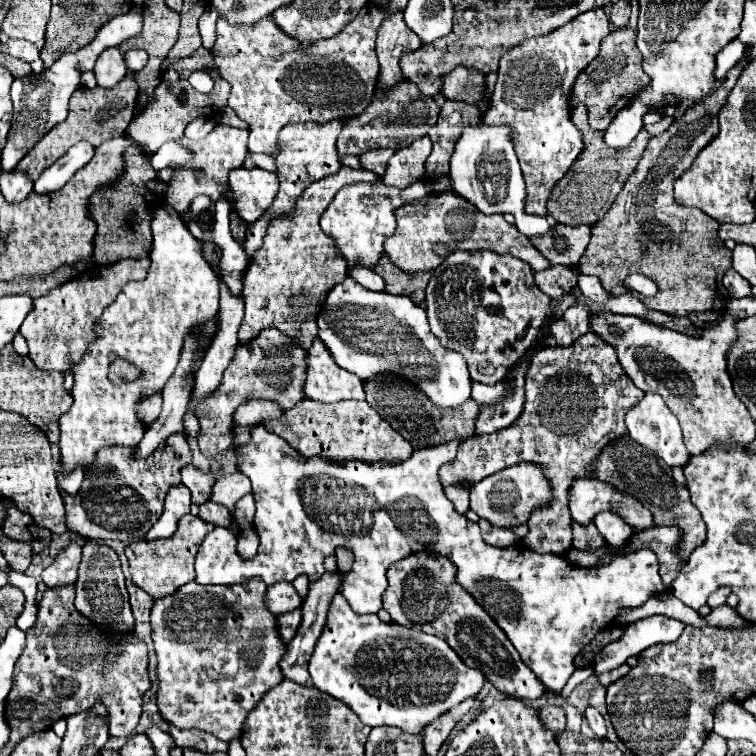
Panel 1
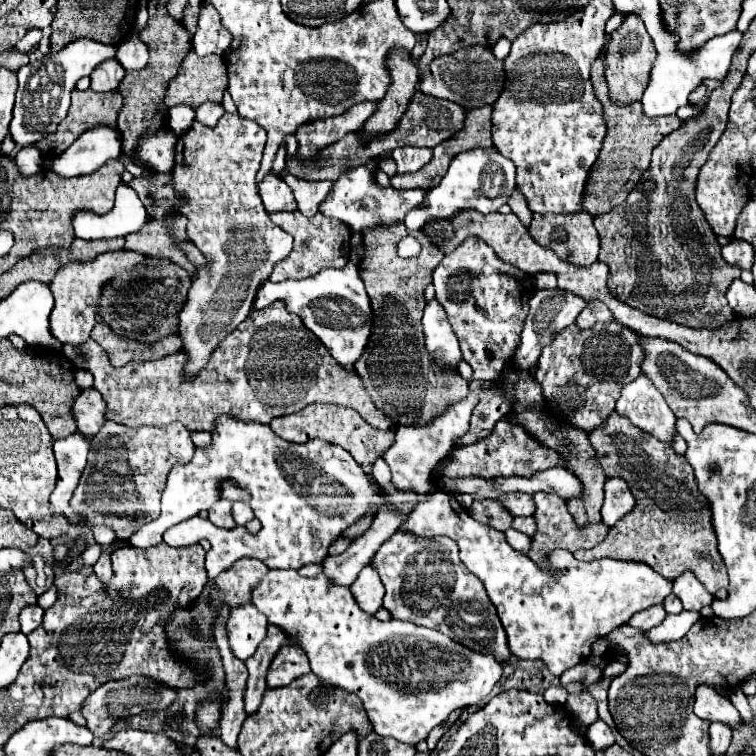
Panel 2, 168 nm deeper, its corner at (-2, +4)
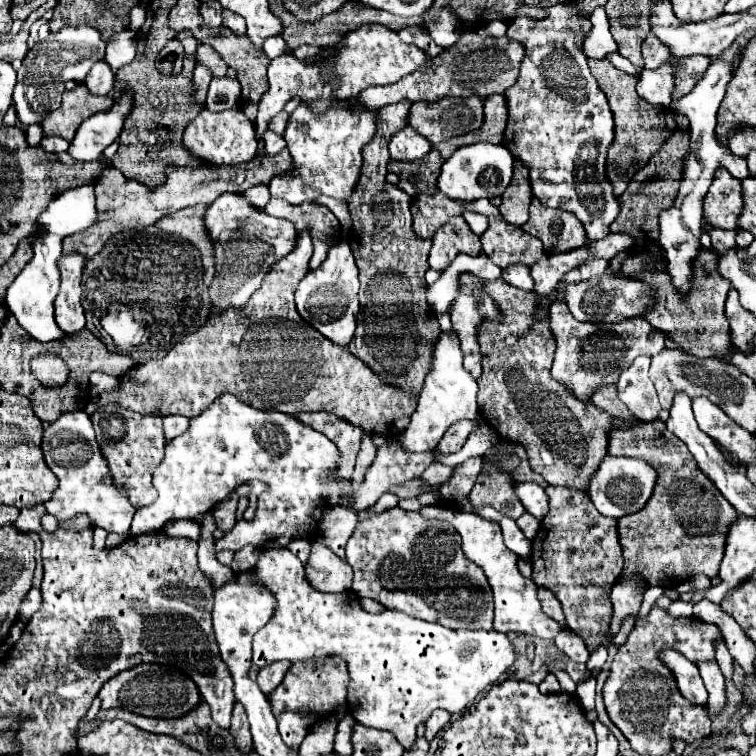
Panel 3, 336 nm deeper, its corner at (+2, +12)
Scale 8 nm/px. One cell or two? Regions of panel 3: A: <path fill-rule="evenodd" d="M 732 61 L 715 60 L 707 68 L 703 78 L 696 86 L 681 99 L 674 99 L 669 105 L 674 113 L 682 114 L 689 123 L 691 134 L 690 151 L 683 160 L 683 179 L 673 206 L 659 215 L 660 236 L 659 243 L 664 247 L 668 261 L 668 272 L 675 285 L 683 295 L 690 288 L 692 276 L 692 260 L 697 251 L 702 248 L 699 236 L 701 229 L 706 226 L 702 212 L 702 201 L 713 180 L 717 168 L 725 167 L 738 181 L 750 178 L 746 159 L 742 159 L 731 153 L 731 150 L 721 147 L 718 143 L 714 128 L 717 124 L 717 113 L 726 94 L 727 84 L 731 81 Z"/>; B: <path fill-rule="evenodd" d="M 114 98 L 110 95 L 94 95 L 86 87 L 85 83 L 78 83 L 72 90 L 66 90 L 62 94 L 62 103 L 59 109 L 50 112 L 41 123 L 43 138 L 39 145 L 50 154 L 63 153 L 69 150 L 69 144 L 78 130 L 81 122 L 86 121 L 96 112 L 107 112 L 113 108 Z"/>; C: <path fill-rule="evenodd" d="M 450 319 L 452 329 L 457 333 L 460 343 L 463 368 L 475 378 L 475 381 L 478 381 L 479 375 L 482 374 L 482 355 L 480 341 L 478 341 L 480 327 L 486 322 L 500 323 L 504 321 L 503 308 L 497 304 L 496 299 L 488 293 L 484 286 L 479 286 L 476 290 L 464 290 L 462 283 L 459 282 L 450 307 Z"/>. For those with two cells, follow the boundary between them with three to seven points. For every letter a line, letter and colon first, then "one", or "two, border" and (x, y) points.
A: one
B: two, border (44, 136), (60, 135), (69, 142)
C: one

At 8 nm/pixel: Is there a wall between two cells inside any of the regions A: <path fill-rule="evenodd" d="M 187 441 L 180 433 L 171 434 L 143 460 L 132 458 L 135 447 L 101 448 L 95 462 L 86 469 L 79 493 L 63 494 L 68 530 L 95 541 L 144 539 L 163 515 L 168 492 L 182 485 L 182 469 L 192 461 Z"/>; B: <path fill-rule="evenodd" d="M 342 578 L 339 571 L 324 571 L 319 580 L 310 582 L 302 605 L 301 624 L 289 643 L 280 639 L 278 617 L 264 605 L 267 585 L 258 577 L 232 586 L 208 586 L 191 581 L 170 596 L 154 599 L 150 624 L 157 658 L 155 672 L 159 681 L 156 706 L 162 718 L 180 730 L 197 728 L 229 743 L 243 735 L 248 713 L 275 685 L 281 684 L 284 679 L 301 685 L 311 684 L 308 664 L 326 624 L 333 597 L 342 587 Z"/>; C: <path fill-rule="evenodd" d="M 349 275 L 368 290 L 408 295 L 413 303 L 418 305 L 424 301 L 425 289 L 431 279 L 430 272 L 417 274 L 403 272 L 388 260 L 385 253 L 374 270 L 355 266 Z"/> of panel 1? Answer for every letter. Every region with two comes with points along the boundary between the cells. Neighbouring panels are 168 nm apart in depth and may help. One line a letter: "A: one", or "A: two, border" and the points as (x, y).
A: one
B: two, border (288, 643), (278, 664), (282, 671), (281, 675), (284, 678)
C: two, border (373, 270), (384, 281), (384, 290)

